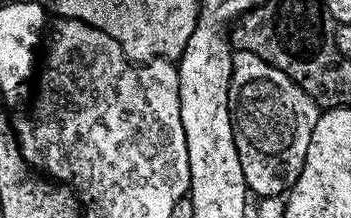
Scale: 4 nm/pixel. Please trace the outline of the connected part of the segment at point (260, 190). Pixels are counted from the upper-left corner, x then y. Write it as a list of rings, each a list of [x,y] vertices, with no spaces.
[[[235,51],[228,102],[240,170],[244,170],[247,189],[258,198],[278,198],[289,193],[302,173],[308,142],[312,142],[312,130],[320,115],[314,99],[304,94],[288,74],[264,62],[264,58]]]

